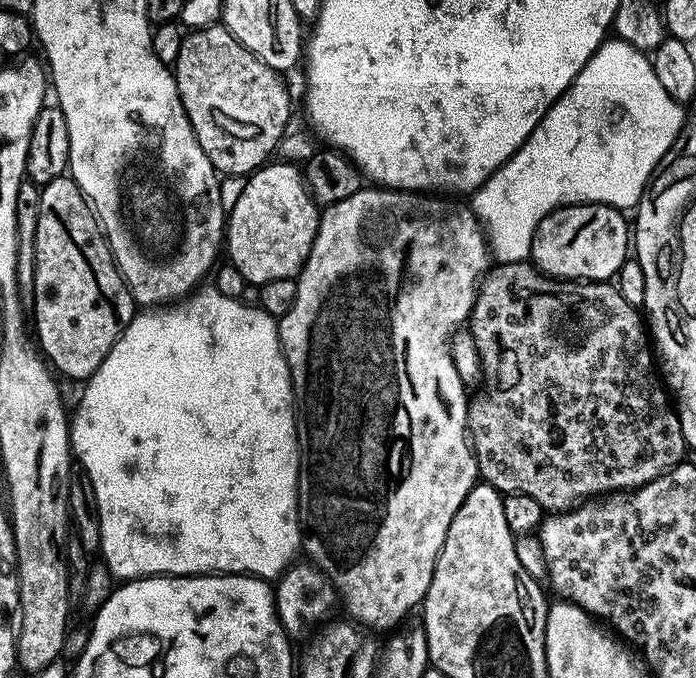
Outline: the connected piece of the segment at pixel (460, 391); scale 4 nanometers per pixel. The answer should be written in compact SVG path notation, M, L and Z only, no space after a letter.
M364 186L360 191L350 194L350 198L342 198L342 202L334 202L327 205L320 213L320 225L316 231L316 237L312 243L310 254L306 258L303 268L300 269L295 277L296 281L296 297L294 298L294 306L290 306L290 310L285 316L279 317L278 327L280 329L280 347L284 349L284 361L288 364L290 370L290 378L292 379L292 407L296 413L296 440L298 447L298 519L300 521L300 548L310 561L313 568L321 572L328 579L332 586L332 591L344 603L344 608L349 612L353 621L359 622L365 629L368 628L388 628L392 630L401 623L407 612L412 612L421 607L424 603L424 595L430 590L430 578L434 574L434 566L438 554L442 550L442 542L446 538L446 530L450 530L450 522L454 518L454 514L458 514L458 510L462 506L462 502L466 498L466 494L470 494L470 490L478 482L478 473L476 471L476 456L472 452L470 437L468 434L468 402L469 397L466 393L466 387L460 380L458 370L452 361L452 350L450 345L453 342L453 335L465 327L469 323L472 314L472 304L476 301L476 290L482 277L490 268L490 253L488 250L488 242L484 234L483 228L476 215L472 213L471 207L467 203L459 204L456 198L441 198L436 194L421 194L419 192L402 192L385 188L383 186Z

